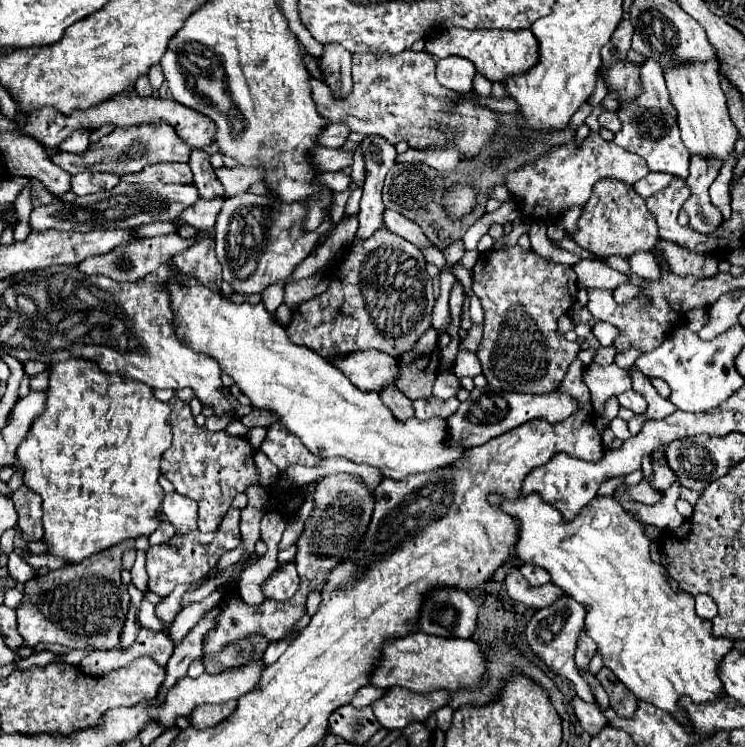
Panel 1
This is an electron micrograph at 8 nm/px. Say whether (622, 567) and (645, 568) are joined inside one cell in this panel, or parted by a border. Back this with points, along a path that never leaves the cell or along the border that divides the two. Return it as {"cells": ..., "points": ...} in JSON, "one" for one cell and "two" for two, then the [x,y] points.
{"cells":"one","points":[[633,570]]}

